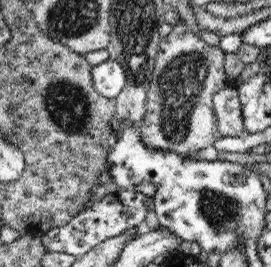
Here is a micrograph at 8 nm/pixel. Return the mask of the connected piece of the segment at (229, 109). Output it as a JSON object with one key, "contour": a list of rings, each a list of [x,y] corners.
{"contour":[[[231,86],[219,91],[213,97],[213,106],[221,138],[241,138],[247,134],[243,123],[243,107],[241,106],[241,100],[239,100],[237,87]]]}

